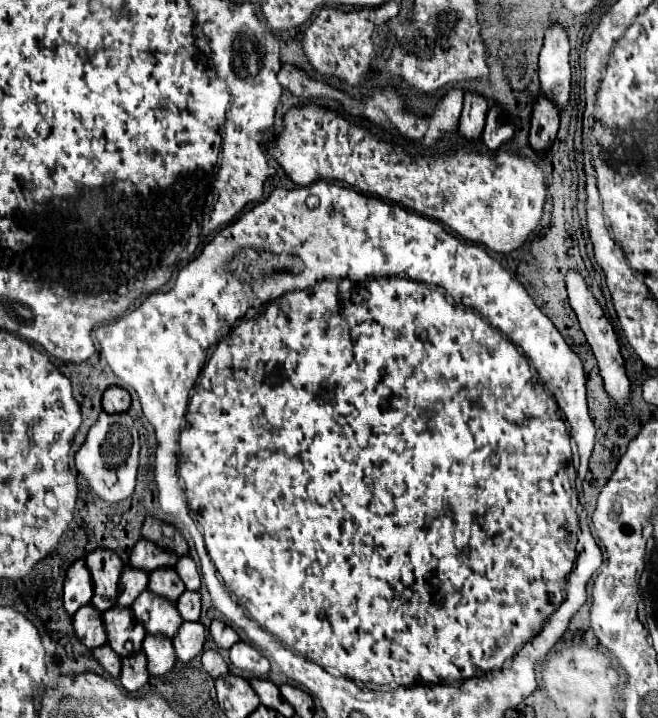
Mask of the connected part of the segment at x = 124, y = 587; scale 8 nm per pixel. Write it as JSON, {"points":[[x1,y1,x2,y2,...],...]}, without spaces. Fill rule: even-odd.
{"points":[[125,567,119,581,119,597,117,607,131,607,131,603,147,589,147,573,141,569]]}

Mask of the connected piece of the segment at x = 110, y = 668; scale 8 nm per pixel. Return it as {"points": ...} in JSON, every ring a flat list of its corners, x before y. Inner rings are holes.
{"points":[[109,645,93,649,93,657,101,663,101,667,109,673,111,679,117,679,117,677,119,677,119,671,121,671,121,657,117,657,117,655,111,651]]}

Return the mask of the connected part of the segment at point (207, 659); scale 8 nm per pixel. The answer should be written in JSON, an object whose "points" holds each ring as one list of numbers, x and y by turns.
{"points":[[211,649,211,651,203,651,203,655,201,655,201,665,203,665,203,669,205,669,213,679,229,673,229,667,227,667,227,663,223,661,223,657,221,657,217,651,213,651,213,649]]}

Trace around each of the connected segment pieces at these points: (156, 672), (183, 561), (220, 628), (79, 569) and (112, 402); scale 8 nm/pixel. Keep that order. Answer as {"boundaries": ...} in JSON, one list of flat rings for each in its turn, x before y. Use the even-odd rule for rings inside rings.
{"boundaries":[[[145,635,143,653,147,655,147,671,153,677,161,677,175,665,175,651,165,635]],[[187,555,187,557,181,557,175,565,175,571,179,573,181,581,185,583,185,587,189,591,199,591,199,585,201,585,201,577,199,577,199,571,195,567,195,561]],[[213,621,213,623,211,623,209,635,211,635,211,639,217,643,219,649,231,649,231,647,239,641,237,633,235,633,229,625,225,625,225,623,221,623,221,621]],[[79,559,75,561,65,577,65,593,63,593,63,607,69,615,75,615,81,607,89,605,93,597,93,583,85,563]],[[109,387,105,393,103,393,103,411,107,413,125,413,131,405,131,397,125,389,121,387]]]}

